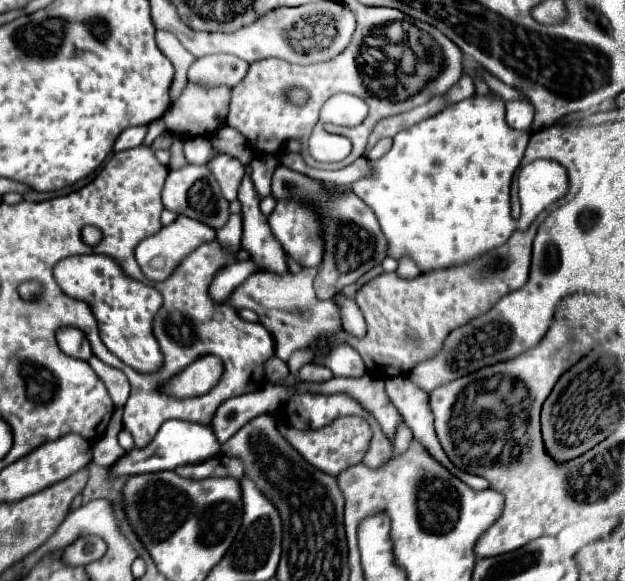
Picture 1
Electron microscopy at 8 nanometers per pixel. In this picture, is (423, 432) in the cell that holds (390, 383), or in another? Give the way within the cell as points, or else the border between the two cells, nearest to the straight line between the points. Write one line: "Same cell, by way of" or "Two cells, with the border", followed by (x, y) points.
Same cell, by way of (404, 406), (413, 423)

